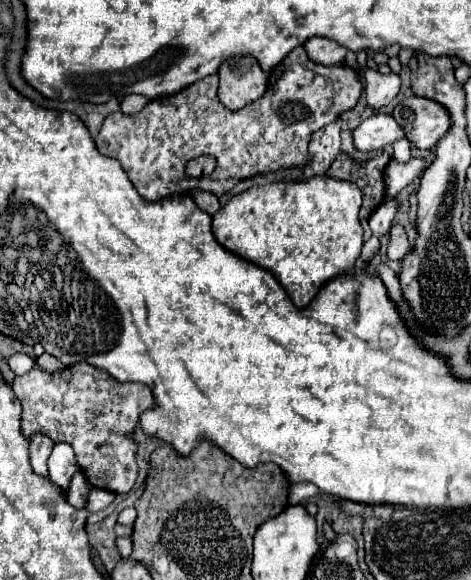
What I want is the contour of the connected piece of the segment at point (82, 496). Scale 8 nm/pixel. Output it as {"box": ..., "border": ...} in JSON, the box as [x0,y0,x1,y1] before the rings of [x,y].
{"box":[67,472,89,508],"border":[[[77,472],[71,480],[71,488],[67,492],[67,502],[75,508],[83,508],[87,504],[87,496],[89,496],[89,482],[85,480],[85,476],[81,472]]]}

